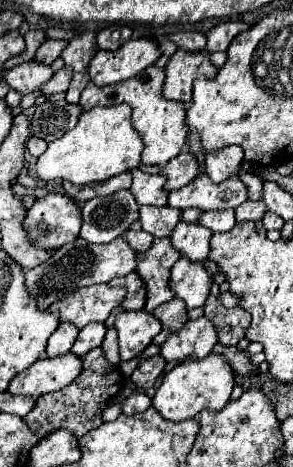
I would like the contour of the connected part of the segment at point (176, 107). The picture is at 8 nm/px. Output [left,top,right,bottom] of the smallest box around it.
[81,65,187,165]

